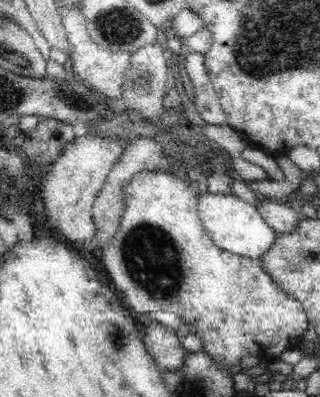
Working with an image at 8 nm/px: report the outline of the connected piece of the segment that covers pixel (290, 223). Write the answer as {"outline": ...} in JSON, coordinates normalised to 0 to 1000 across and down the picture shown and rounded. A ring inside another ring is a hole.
{"outline":[[[803,496],[806,506],[791,516],[803,534],[816,542],[816,549],[859,582],[891,589],[891,584],[916,584],[928,579],[928,554],[934,544],[897,521],[897,516],[866,511],[859,506],[841,506],[838,499]]]}

